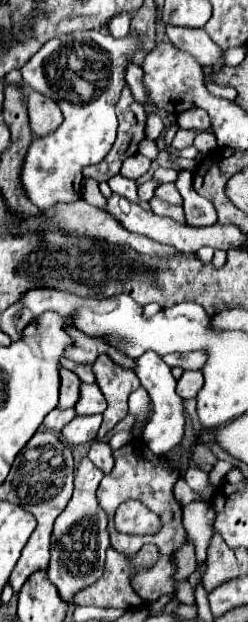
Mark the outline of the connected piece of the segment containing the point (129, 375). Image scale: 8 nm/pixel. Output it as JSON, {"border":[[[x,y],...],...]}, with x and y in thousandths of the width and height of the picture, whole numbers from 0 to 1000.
{"border":[[[399,571],[375,596],[391,606],[391,619],[407,622],[440,648],[431,661],[415,664],[415,683],[399,690],[399,703],[415,703],[512,667],[512,638],[560,622],[560,609],[536,593],[472,587],[440,571]]]}

